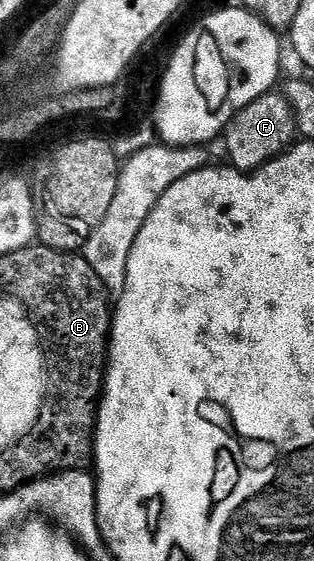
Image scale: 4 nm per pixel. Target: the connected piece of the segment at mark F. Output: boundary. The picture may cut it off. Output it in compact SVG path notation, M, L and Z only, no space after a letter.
M268 93L254 99L247 107L241 107L225 128L225 140L227 139L227 155L230 166L237 171L250 173L258 171L271 159L283 154L288 147L292 146L297 139L297 128L295 126L295 114L291 111L291 104L287 102L282 94Z

